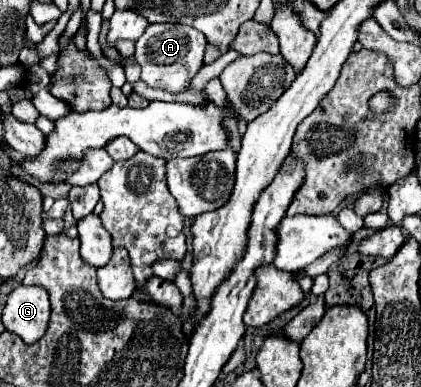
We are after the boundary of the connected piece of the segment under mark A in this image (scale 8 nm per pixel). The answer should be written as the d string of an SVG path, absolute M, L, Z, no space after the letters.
M161 23L161 25L149 25L145 33L135 41L133 59L141 65L141 79L149 87L163 89L177 95L189 91L191 79L203 67L205 49L207 49L207 39L195 27Z

